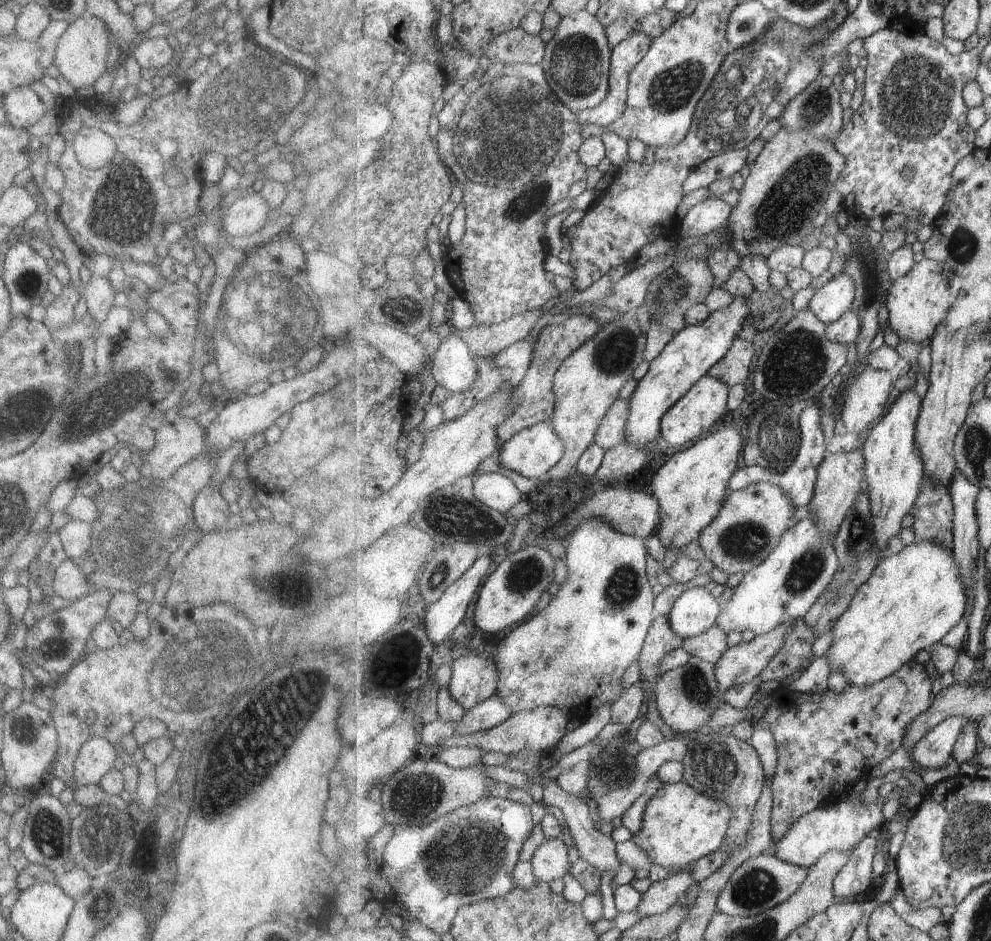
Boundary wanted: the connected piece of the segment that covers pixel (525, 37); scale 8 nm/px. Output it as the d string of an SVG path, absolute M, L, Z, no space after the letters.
M519 26L491 41L484 51L492 62L537 65L544 59L546 43L539 36L530 35Z

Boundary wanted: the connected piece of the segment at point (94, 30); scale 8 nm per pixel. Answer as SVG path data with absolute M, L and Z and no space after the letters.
M83 14L70 22L60 34L54 48L52 64L57 68L59 76L74 90L91 87L93 82L105 72L108 33L100 18Z

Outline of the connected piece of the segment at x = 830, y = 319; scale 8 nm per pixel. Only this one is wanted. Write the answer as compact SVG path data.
M844 272L816 291L807 308L830 325L851 311L856 297L855 281Z

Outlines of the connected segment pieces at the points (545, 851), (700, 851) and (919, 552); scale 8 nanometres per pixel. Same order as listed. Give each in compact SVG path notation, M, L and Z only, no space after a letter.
M562 838L550 839L542 844L531 860L534 873L540 881L563 880L571 872L573 864L569 858L569 848Z
M683 780L657 790L645 809L642 829L632 839L649 855L652 863L686 870L695 860L721 848L731 821L729 804L697 792Z
M915 540L896 555L887 554L832 628L832 643L825 653L832 672L842 672L847 686L870 687L881 682L961 622L967 612L967 595L959 563L948 547Z

